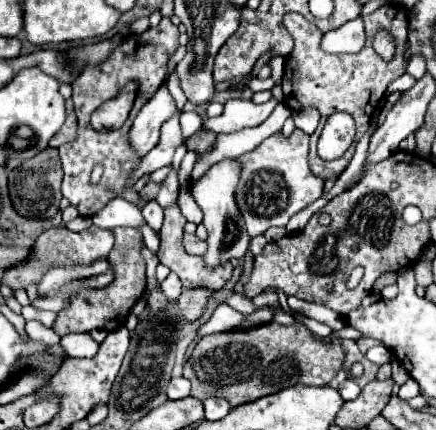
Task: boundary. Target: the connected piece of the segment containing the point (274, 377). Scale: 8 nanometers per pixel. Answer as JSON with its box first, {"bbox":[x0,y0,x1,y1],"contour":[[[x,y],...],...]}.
{"bbox":[184,321,342,407],"contour":[[[270,321],[248,331],[204,335],[196,343],[190,359],[184,363],[184,377],[190,379],[192,395],[196,399],[224,397],[232,407],[238,407],[296,383],[316,387],[328,385],[342,363],[342,345],[314,339],[310,329],[300,321],[294,321],[292,325],[278,325]]]}

